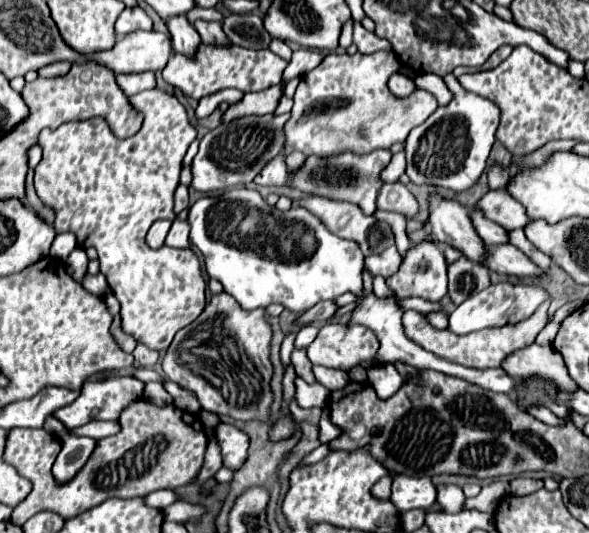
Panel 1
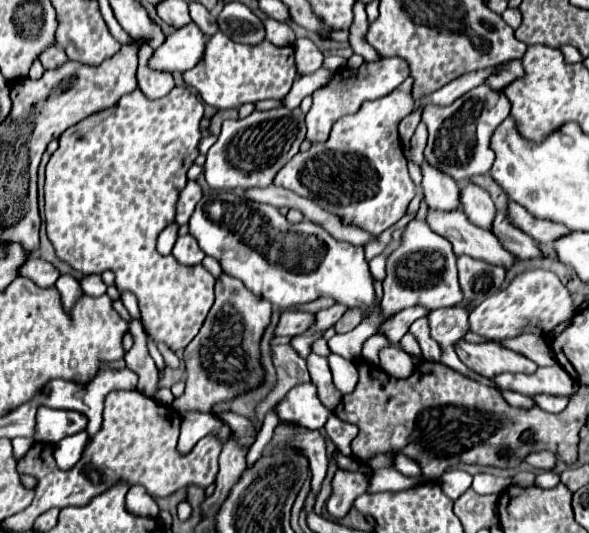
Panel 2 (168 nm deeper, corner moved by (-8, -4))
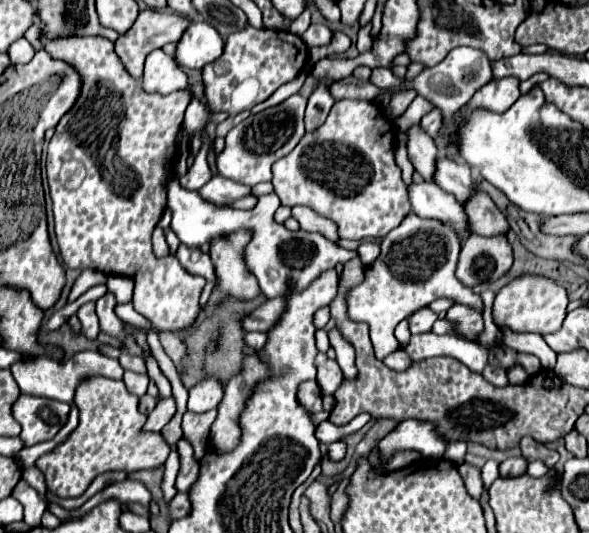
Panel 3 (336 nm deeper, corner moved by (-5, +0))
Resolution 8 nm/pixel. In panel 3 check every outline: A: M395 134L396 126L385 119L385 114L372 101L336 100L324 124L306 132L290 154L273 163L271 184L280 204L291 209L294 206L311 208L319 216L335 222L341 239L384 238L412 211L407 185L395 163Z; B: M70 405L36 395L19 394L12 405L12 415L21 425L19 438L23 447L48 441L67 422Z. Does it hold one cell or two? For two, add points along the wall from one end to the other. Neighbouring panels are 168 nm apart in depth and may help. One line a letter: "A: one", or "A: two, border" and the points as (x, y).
A: one
B: one

